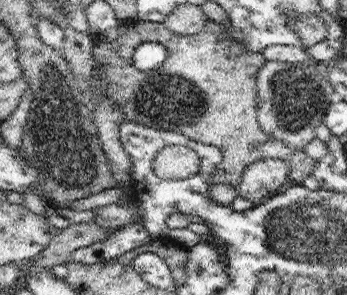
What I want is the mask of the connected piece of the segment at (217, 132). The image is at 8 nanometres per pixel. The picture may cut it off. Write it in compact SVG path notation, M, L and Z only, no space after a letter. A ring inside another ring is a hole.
M134 18L118 19L117 29L116 40L95 41L92 49L95 64L105 68L109 97L113 98L115 104L120 107L124 120L160 130L171 130L190 137L196 142L217 146L222 151L223 161L209 180L212 187L217 182L238 187L246 167L266 158L283 158L289 166L289 178L295 184L300 185L306 176L313 174L313 168L318 160L307 155L305 151L293 151L283 140L272 137L261 129L257 119L257 75L267 60L262 53L247 50L243 44L230 38L227 35L227 27L207 19L198 34L189 36L176 34L163 23L140 21ZM142 41L157 42L166 47L168 58L162 66L147 71L138 70L134 66L134 51Z

